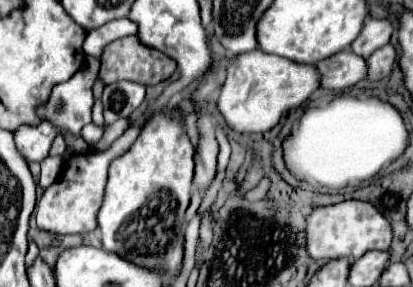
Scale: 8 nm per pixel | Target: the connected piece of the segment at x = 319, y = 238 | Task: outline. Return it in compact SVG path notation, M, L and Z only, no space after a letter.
M347 200L327 208L315 208L307 218L307 250L315 260L331 258L361 258L369 250L387 250L391 244L391 226L371 206L361 200Z

